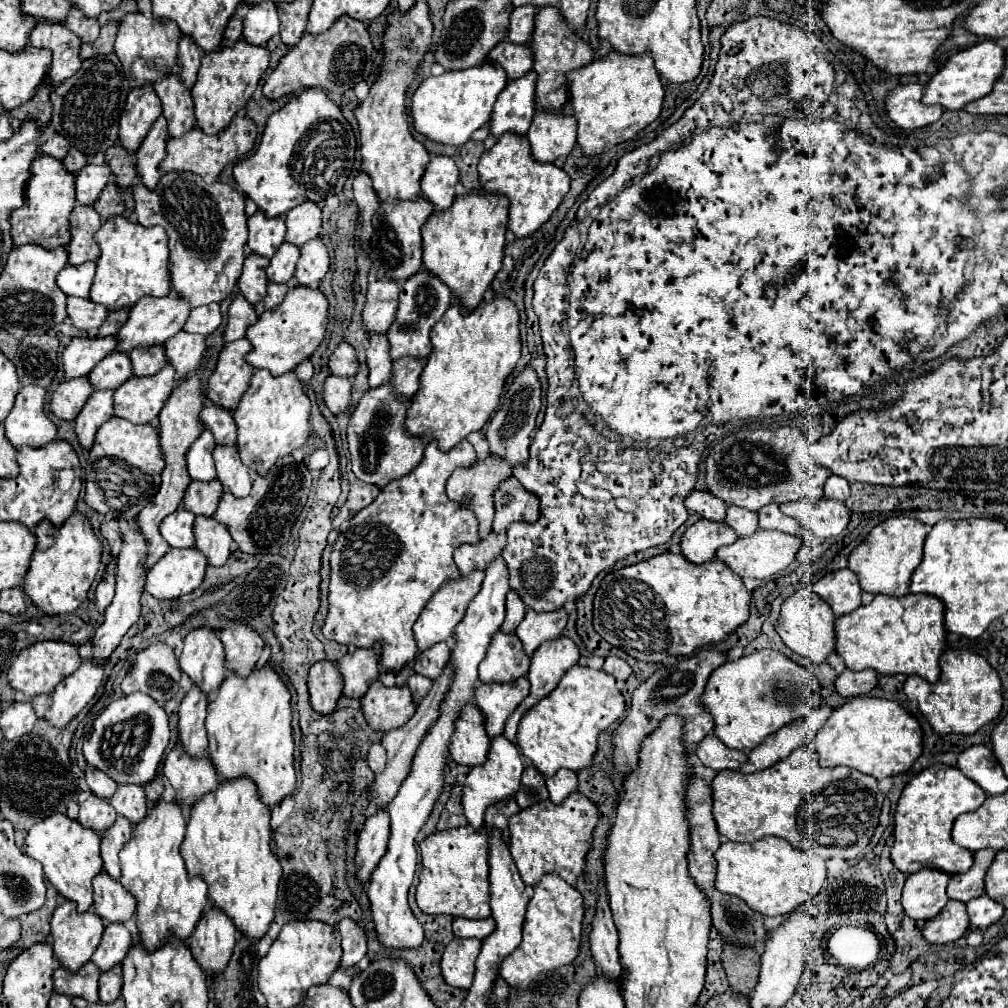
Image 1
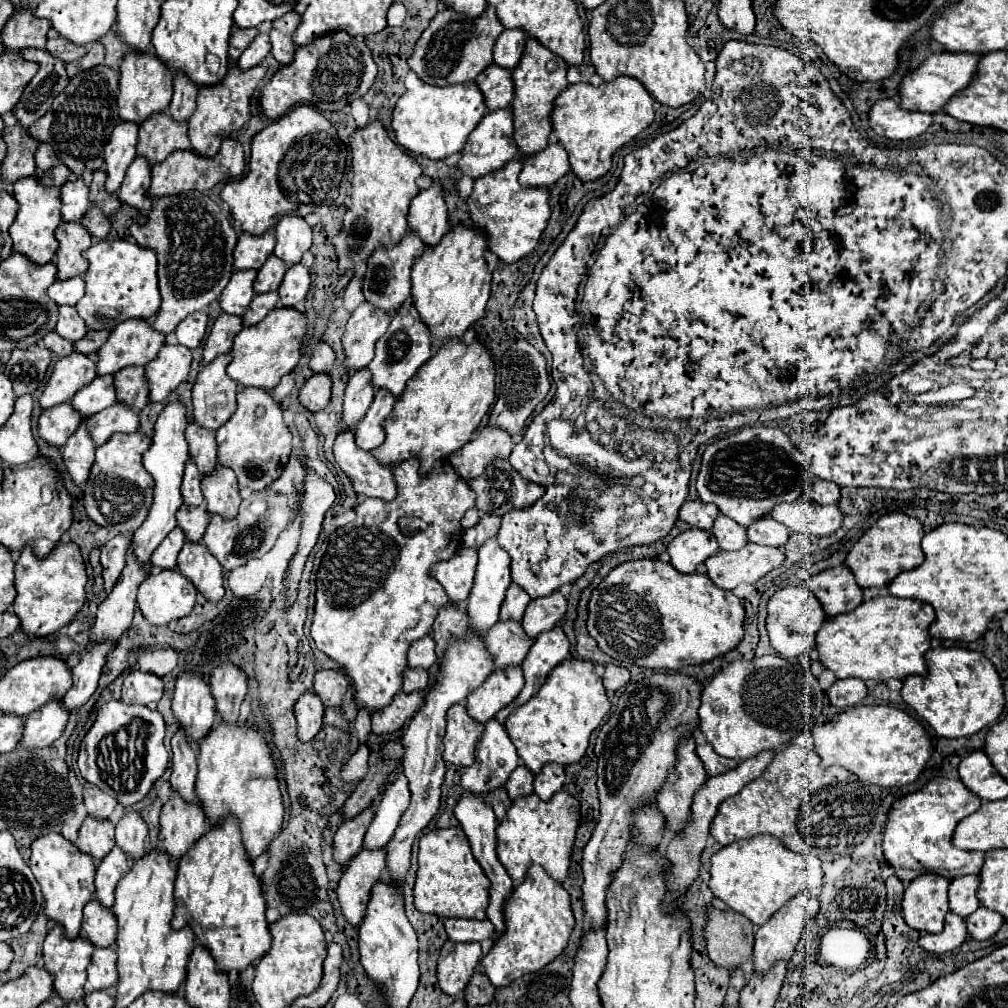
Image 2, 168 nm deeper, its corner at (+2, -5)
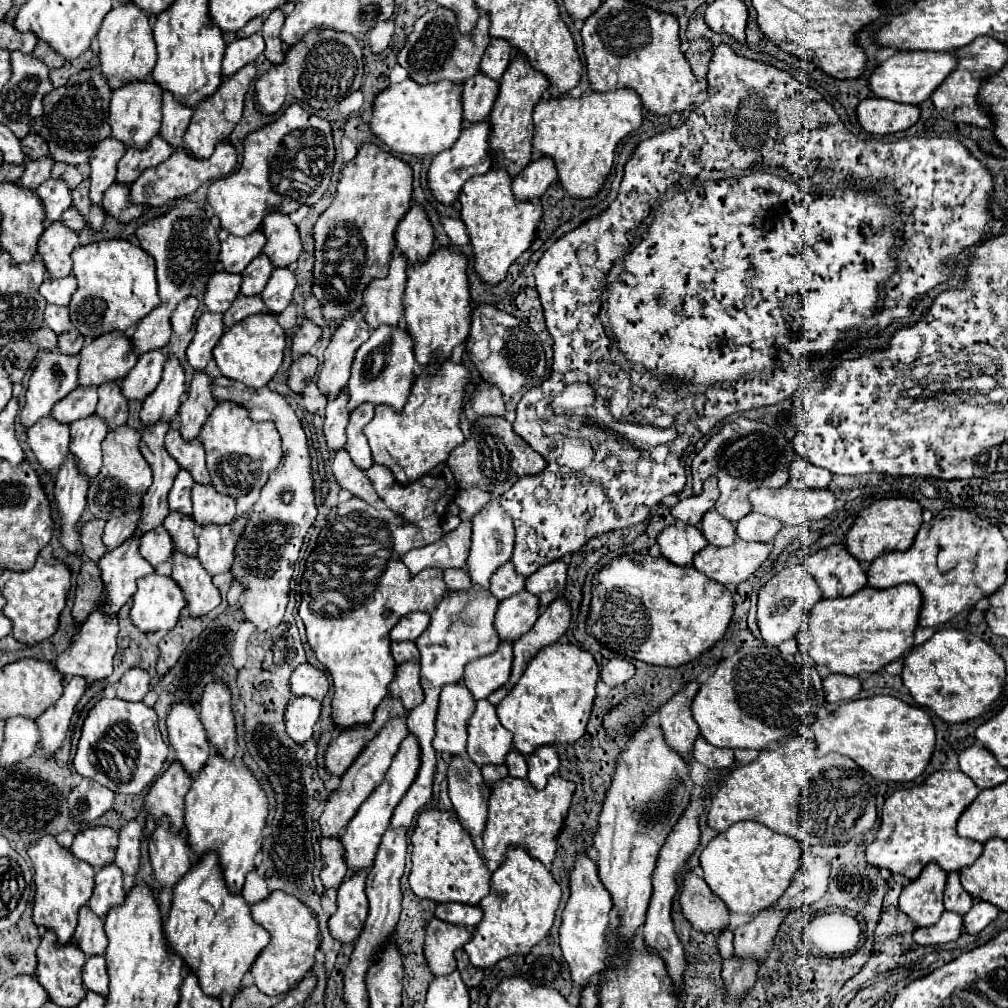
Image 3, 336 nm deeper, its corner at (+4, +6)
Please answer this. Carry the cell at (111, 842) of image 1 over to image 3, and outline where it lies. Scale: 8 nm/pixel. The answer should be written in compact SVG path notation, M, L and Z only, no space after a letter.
M115 864L103 866L95 874L95 892L89 900L89 908L99 916L105 918L107 910L123 904L125 892L123 892L123 876L121 870Z

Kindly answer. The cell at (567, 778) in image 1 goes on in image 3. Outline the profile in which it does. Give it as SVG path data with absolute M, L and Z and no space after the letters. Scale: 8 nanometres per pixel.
M543 746L535 750L535 754L527 758L527 766L529 766L527 780L537 790L543 790L547 784L547 778L559 770L559 756L555 746Z

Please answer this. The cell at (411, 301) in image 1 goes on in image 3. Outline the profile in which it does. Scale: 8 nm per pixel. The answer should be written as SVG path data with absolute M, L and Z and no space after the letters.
M381 326L375 332L371 332L369 340L359 346L353 366L351 366L351 378L347 382L349 392L349 412L353 412L363 402L373 406L389 406L395 412L403 410L403 404L411 392L411 380L413 380L413 368L415 368L415 356L413 356L413 340L407 334L407 330Z

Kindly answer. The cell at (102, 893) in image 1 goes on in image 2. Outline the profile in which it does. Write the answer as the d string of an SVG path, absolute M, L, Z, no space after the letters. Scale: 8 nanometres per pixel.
M95 897L83 909L81 935L89 937L97 947L109 947L117 939L117 919L113 919L113 911Z

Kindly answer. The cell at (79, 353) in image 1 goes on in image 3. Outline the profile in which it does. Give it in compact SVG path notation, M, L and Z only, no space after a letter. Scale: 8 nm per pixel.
M51 350L41 356L41 360L37 362L37 366L29 378L25 406L19 414L19 422L23 428L31 428L37 420L41 420L43 416L49 416L51 408L59 400L63 400L71 390L77 388L77 368L79 368L79 356L67 356L67 354L61 354L59 350Z

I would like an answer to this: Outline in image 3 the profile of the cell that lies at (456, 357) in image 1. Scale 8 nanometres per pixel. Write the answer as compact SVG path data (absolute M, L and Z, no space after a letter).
M447 360L435 374L425 372L415 380L403 412L395 414L387 406L375 408L375 418L363 428L373 462L389 468L395 480L405 486L445 462L451 450L465 442L459 428L459 414L463 412L463 388L467 382L467 366Z

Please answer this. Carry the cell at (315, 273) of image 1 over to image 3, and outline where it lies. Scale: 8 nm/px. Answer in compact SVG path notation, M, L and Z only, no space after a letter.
M279 268L271 274L267 286L263 288L261 292L261 298L265 302L265 310L267 314L279 314L283 312L289 304L291 304L291 298L293 298L293 290L297 286L297 280L295 280L295 274L287 268Z

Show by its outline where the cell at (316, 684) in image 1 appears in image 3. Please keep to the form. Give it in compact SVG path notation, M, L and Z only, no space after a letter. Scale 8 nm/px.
M293 698L285 708L285 730L297 744L305 744L313 738L313 726L319 720L321 704L313 698Z

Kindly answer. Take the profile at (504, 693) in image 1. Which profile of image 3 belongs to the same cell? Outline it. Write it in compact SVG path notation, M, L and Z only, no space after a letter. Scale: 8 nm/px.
M501 642L495 654L489 654L487 658L475 658L475 662L469 662L463 674L463 682L473 694L473 698L487 698L491 692L501 688L509 680L511 662L511 642Z

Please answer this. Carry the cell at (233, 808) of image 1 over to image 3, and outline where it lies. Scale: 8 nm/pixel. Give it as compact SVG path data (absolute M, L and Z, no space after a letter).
M207 854L207 858L193 862L191 870L173 890L173 906L165 924L167 948L195 972L203 992L213 998L221 998L223 994L237 996L243 988L243 976L251 970L259 952L269 944L267 930L253 922L249 904L243 896L231 894L223 884L225 880L217 854Z

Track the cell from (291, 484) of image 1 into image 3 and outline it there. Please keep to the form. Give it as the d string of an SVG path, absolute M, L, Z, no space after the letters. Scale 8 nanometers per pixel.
M239 518L225 526L203 526L199 536L199 562L211 574L223 574L231 570L233 564L233 550L237 540L243 534L247 518Z

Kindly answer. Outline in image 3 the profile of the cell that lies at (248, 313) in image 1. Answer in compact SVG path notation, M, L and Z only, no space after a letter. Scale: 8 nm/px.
M203 312L195 324L195 336L191 344L187 346L187 360L189 364L201 372L205 370L207 362L211 360L211 350L223 336L225 326L223 326L223 314L213 314L213 312Z

